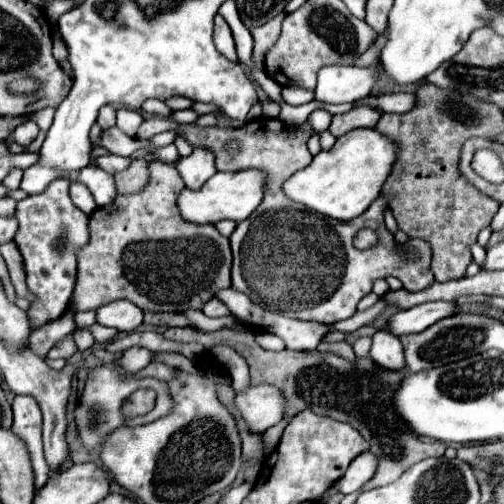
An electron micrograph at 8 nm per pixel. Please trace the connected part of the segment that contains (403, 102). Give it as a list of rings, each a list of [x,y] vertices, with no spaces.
[[[384,94],[384,96],[368,96],[364,100],[354,102],[356,106],[372,106],[372,108],[380,108],[382,112],[408,112],[414,106],[416,96],[414,94]]]

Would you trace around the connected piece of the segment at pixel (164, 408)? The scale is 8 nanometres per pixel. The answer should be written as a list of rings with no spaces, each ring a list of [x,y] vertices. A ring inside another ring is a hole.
[[[100,364],[96,366],[94,370],[88,372],[88,380],[86,380],[86,386],[84,386],[84,392],[82,392],[82,398],[78,402],[78,408],[76,408],[76,422],[78,422],[78,434],[82,436],[82,442],[88,450],[96,450],[100,448],[102,440],[106,438],[106,434],[110,434],[112,430],[116,430],[118,426],[134,426],[134,424],[148,424],[148,422],[154,422],[156,418],[160,416],[166,416],[172,408],[172,400],[170,400],[170,394],[168,394],[168,386],[166,382],[162,380],[156,380],[156,378],[144,378],[144,380],[128,380],[124,372],[120,372],[116,366],[112,364]],[[138,388],[150,388],[156,392],[156,406],[152,408],[152,412],[148,412],[146,416],[138,416],[136,420],[132,418],[124,418],[120,414],[120,406],[124,402],[126,396],[130,396],[132,392],[136,392]]]

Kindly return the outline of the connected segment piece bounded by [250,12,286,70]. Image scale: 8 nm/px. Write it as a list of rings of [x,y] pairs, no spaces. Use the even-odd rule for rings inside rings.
[[[286,12],[278,14],[276,18],[272,18],[270,22],[258,26],[258,28],[250,28],[252,32],[252,38],[254,38],[254,50],[252,50],[252,60],[254,64],[264,70],[264,56],[266,52],[274,46],[274,42],[278,40],[280,36],[280,26],[282,26],[282,20],[284,20]]]

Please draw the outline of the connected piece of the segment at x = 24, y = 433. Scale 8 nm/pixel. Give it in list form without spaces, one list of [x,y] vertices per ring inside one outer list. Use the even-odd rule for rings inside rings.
[[[16,396],[12,402],[14,410],[14,426],[12,432],[26,444],[32,468],[34,468],[34,486],[40,490],[48,478],[50,468],[44,460],[42,452],[42,412],[38,402],[32,396]]]

